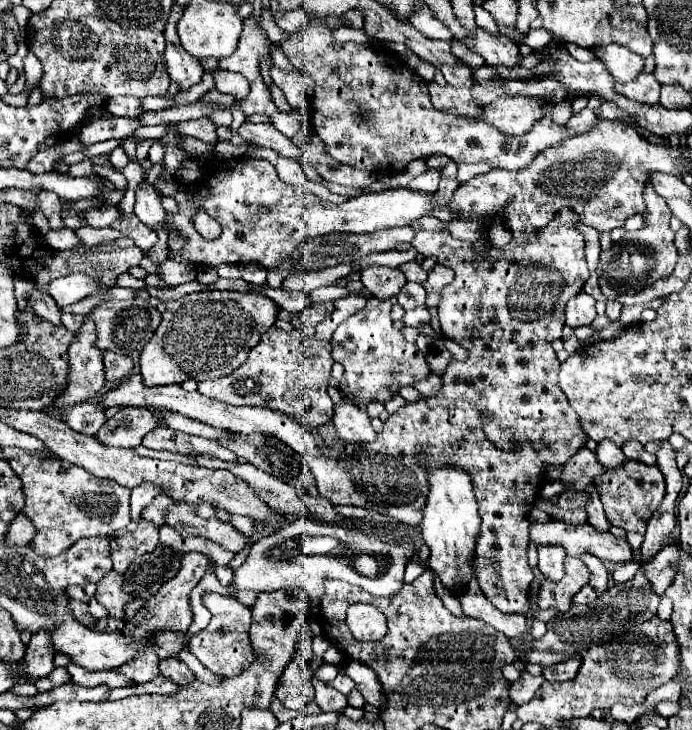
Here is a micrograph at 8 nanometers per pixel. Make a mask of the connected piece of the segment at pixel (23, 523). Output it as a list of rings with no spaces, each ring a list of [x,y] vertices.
[[[19,513],[11,525],[7,527],[7,545],[13,545],[13,547],[19,547],[19,545],[27,545],[35,535],[35,529],[33,529],[33,523],[23,515]]]

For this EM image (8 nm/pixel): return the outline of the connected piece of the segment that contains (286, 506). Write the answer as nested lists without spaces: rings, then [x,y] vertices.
[[[227,463],[227,467],[239,475],[241,479],[249,481],[251,489],[275,511],[279,513],[287,513],[287,515],[301,515],[303,511],[303,501],[297,497],[295,487],[287,485],[275,477],[271,477],[269,473],[263,473],[261,469],[253,467],[253,465],[237,465],[237,463]]]

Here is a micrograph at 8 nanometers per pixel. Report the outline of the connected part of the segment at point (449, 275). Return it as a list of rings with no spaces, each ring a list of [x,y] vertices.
[[[437,263],[431,271],[427,281],[423,283],[425,291],[427,291],[427,307],[437,307],[439,297],[441,297],[441,289],[445,285],[449,285],[453,281],[453,271],[449,267],[443,267],[441,263]]]

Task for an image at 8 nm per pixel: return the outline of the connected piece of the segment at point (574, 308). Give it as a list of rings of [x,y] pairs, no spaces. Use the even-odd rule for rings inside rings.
[[[579,293],[577,297],[573,297],[571,301],[567,301],[565,307],[565,317],[567,317],[567,325],[571,329],[583,327],[583,325],[591,325],[595,319],[595,299],[589,297],[587,293]]]

